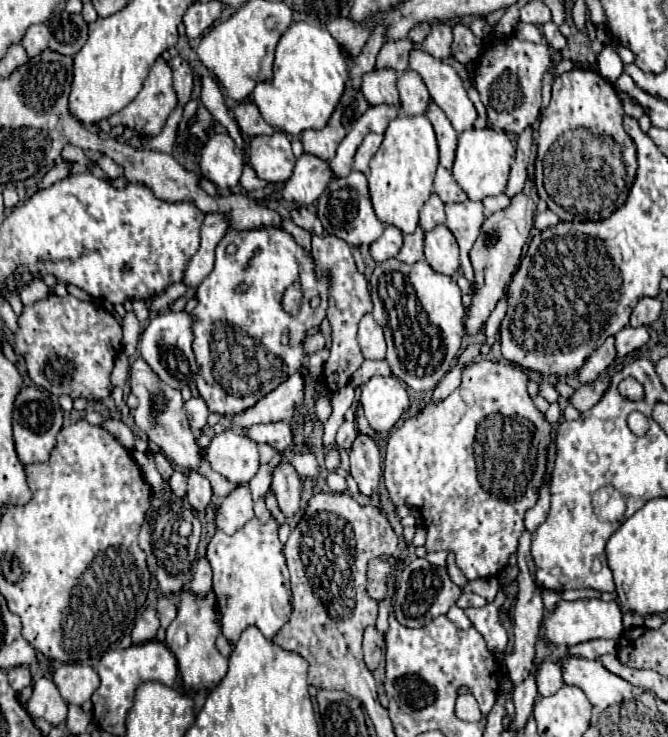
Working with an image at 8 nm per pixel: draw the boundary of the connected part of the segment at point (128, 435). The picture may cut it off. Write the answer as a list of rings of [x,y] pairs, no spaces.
[[[106,420],[102,424],[110,434],[114,434],[114,438],[118,438],[118,442],[122,442],[122,446],[126,446],[128,450],[134,450],[134,432],[122,422],[122,420]]]

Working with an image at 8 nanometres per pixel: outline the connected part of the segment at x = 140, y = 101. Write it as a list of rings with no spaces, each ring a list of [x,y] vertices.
[[[158,58],[138,96],[116,114],[118,124],[136,130],[142,136],[154,136],[162,130],[176,104],[178,100],[172,88],[172,70],[162,58]]]

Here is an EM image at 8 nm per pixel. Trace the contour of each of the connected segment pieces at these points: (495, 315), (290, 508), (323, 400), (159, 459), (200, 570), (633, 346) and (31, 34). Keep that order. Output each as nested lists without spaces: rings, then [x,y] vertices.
[[[506,296],[499,300],[496,308],[489,316],[485,324],[484,334],[486,335],[486,337],[493,336],[494,334],[499,332],[499,327],[501,325],[502,319],[506,315],[508,305],[509,304]]]
[[[282,462],[274,470],[272,492],[284,516],[294,516],[300,510],[300,476],[290,462]]]
[[[318,396],[316,404],[314,404],[314,418],[324,424],[324,422],[330,418],[330,414],[332,414],[330,398],[328,398],[328,396]]]
[[[154,452],[154,462],[156,462],[156,468],[158,468],[158,472],[162,474],[162,478],[168,480],[168,478],[172,476],[174,468],[172,468],[172,464],[166,460],[166,456],[164,456],[162,452]]]
[[[202,558],[202,560],[198,560],[198,564],[194,568],[194,576],[192,576],[192,582],[188,584],[188,592],[192,596],[204,598],[210,590],[212,590],[212,570],[210,570],[208,560]]]
[[[626,326],[614,338],[616,338],[616,352],[618,352],[618,356],[626,356],[626,354],[638,350],[640,346],[644,346],[648,342],[650,326],[638,326],[638,328]]]
[[[46,24],[30,26],[26,36],[22,38],[22,46],[26,48],[30,58],[42,54],[48,48],[48,28],[46,28]]]

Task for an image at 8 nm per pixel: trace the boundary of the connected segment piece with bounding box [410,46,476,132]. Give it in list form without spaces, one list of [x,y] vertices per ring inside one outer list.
[[[414,46],[410,50],[410,70],[418,72],[418,76],[424,80],[424,84],[430,92],[430,98],[442,108],[442,112],[448,116],[448,120],[452,122],[456,132],[464,132],[464,130],[472,128],[472,124],[476,120],[476,108],[468,98],[468,92],[464,88],[462,78],[456,74],[456,70],[452,70],[452,66],[448,66],[442,60],[436,60],[428,52],[424,52],[420,46]]]

